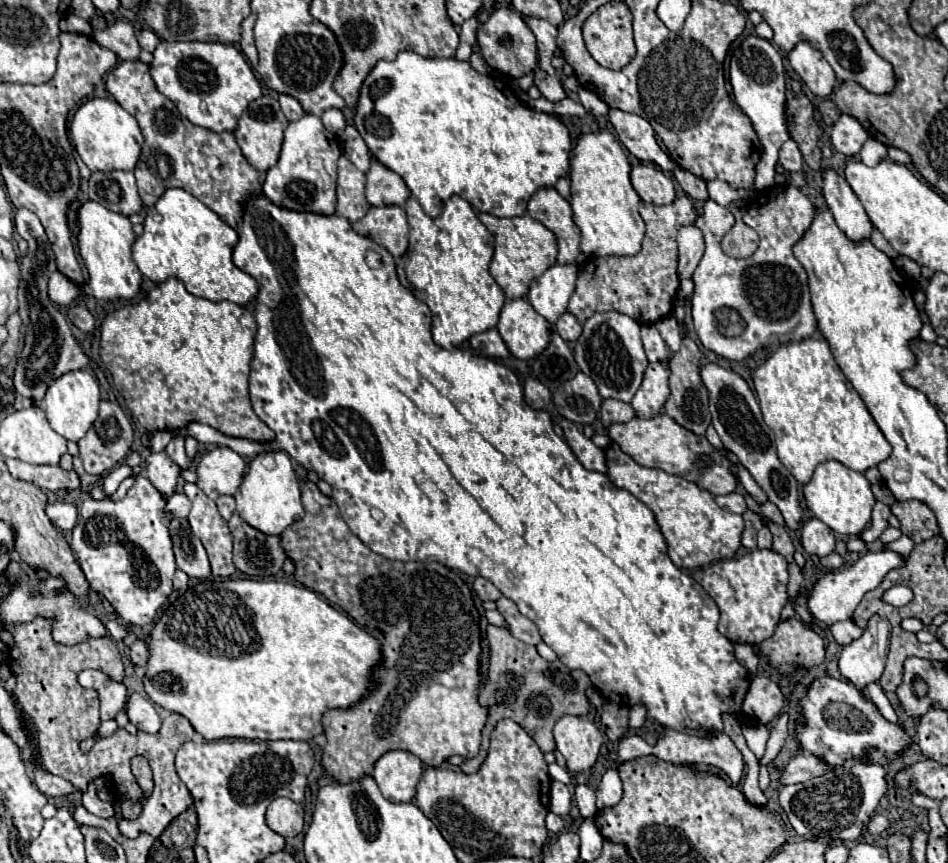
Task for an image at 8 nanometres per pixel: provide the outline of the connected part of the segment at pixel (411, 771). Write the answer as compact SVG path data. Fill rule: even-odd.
M394 749L376 761L372 777L388 801L412 801L420 773L422 761L416 755Z

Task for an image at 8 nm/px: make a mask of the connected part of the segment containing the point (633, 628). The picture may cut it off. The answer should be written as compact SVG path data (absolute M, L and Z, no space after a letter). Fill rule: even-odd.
M254 193L252 197L246 199L244 203L244 209L242 209L242 219L238 223L238 243L234 247L236 251L236 257L234 263L238 269L246 271L248 275L252 275L258 283L260 283L260 291L256 295L256 311L254 311L254 317L256 317L257 331L254 341L254 357L252 357L252 363L250 363L250 401L252 401L252 409L254 413L274 431L274 441L270 441L270 449L272 451L284 451L288 453L292 459L296 459L300 465L304 465L306 469L312 469L318 473L320 479L324 479L326 483L330 483L332 487L332 499L336 501L338 509L340 509L340 515L342 519L348 523L348 527L352 529L354 535L360 537L360 541L364 545L368 545L374 553L386 557L386 559L398 559L398 561L440 561L442 565L450 567L450 569L458 569L466 575L480 575L480 577L486 577L490 579L500 591L502 595L506 595L508 599L512 599L514 603L518 603L518 609L522 615L530 617L538 629L540 629L540 635L542 635L542 641L558 655L558 659L570 667L570 669L582 669L588 673L590 681L596 685L596 689L600 689L604 693L606 699L618 703L618 705L636 705L636 703L644 703L648 707L648 717L660 725L668 725L676 731L684 731L684 733L692 733L692 735L700 735L700 737L706 737L706 735L720 735L722 733L722 713L730 711L730 713L736 713L742 717L742 711L740 711L740 705L742 705L742 699L748 691L748 685L750 685L750 675L748 671L736 661L734 657L734 643L730 639L726 639L724 635L718 633L716 625L718 625L718 607L714 603L714 599L688 575L682 575L682 571L670 561L668 553L666 553L666 543L664 543L664 537L660 535L658 531L658 525L656 525L656 519L652 515L652 511L640 501L636 499L632 493L624 491L624 489L618 489L614 487L614 483L604 475L604 473L596 473L596 471L588 471L582 467L582 463L578 461L578 457L572 453L572 449L568 447L568 443L564 443L556 433L554 433L554 425L552 425L552 417L548 411L536 411L536 409L530 409L526 403L524 403L524 393L522 393L522 385L518 381L518 377L506 369L504 365L500 365L498 361L490 359L490 357L482 357L478 353L465 348L455 348L452 351L446 351L438 345L434 345L432 341L432 335L430 335L430 309L418 301L406 287L400 285L398 277L396 277L396 265L394 265L394 257L382 249L378 243L374 243L372 239L368 237L362 237L358 235L350 221L346 217L340 217L340 215L318 215L318 213L298 213L298 211L292 211L292 209L286 209L286 207L278 207L274 205L268 197L264 197L262 193Z

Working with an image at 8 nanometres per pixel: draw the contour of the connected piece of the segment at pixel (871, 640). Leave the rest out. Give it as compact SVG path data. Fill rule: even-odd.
M874 615L868 629L858 641L846 645L840 653L838 669L840 673L864 695L870 683L880 681L890 639L890 621Z

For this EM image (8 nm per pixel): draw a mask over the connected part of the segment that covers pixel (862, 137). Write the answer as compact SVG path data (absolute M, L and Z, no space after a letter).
M842 115L836 125L832 127L832 145L838 153L844 153L844 155L856 155L864 141L868 139L868 133L862 129L862 125L850 117L850 115Z

